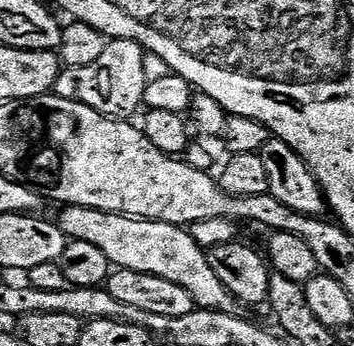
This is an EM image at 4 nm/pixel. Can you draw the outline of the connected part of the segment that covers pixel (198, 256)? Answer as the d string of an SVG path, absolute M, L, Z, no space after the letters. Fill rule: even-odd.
M68 207L57 216L59 227L67 234L68 240L85 241L101 249L111 262L112 268L133 273L149 273L153 277L165 277L173 285L181 285L189 297L193 297L200 311L220 311L236 314L237 300L221 280L213 273L207 260L207 251L193 241L190 230L152 219L137 219L134 215L121 215L114 211L98 211L92 207Z

